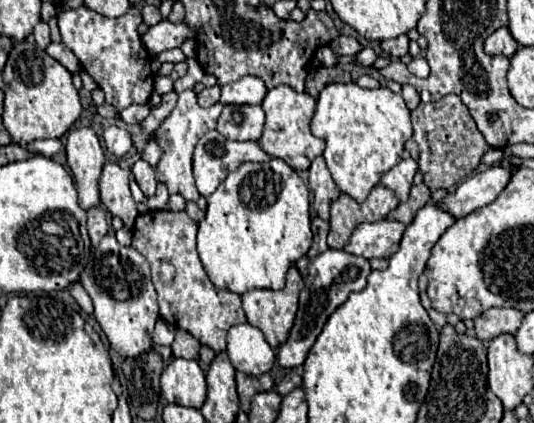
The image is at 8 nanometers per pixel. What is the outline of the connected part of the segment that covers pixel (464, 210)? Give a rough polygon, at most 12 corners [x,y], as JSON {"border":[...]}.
{"border":[[494,165],[438,203],[454,219],[492,203],[512,167]]}

